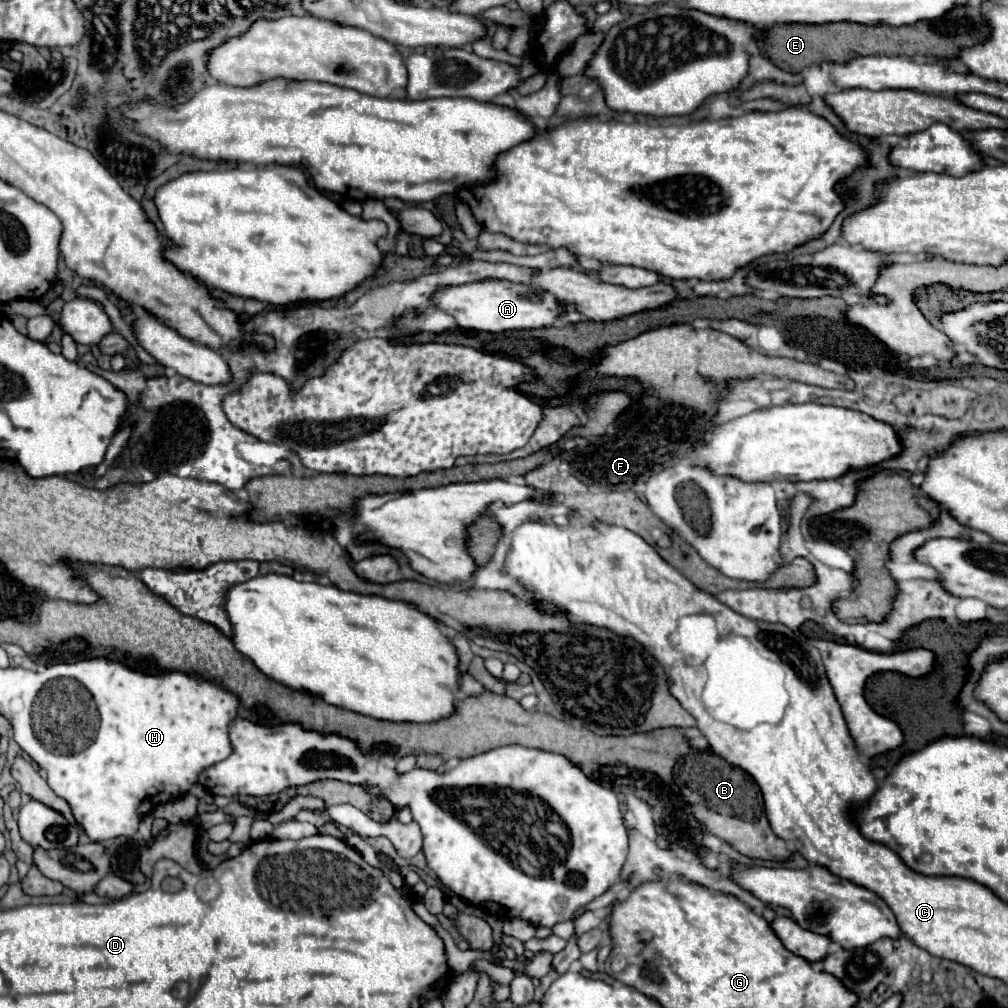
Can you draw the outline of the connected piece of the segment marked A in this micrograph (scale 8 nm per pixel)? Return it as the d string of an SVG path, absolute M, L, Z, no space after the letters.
M480 280L460 286L442 286L434 292L432 304L442 312L450 314L460 328L484 330L484 332L552 326L558 314L568 310L566 306L560 306L560 302L556 302L552 294L538 290L534 286L514 284L508 280Z

